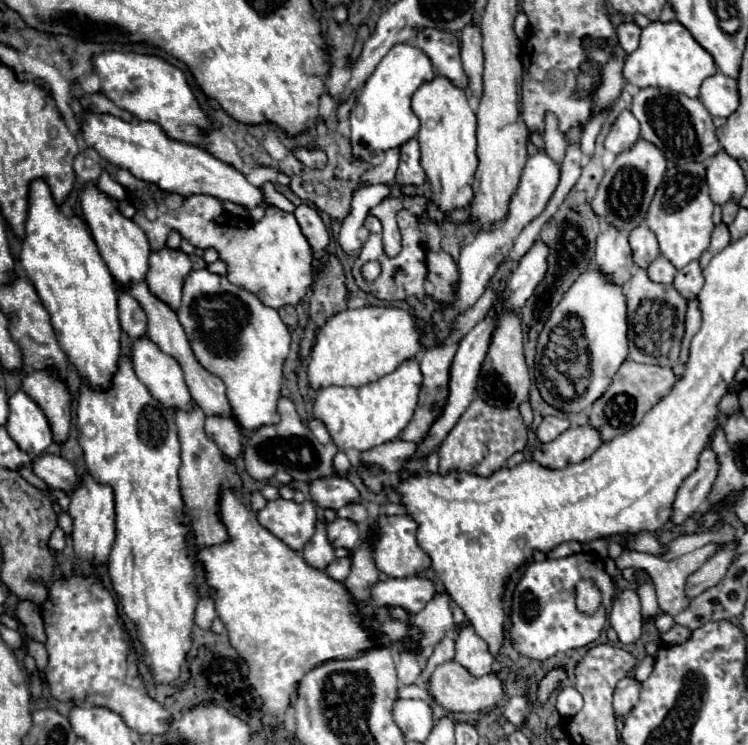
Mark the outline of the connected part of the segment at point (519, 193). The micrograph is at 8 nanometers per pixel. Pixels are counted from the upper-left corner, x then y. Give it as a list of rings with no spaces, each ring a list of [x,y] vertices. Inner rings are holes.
[[[538,151],[536,155],[528,157],[524,169],[522,169],[522,177],[520,183],[514,191],[514,195],[510,197],[508,203],[508,213],[504,219],[492,223],[492,225],[484,225],[480,229],[480,233],[474,237],[474,241],[470,245],[466,245],[460,253],[460,261],[458,261],[458,269],[460,269],[460,301],[456,301],[456,305],[452,305],[452,309],[436,309],[436,313],[432,315],[432,325],[436,329],[438,339],[444,337],[444,333],[448,333],[448,329],[452,327],[452,321],[458,313],[462,313],[468,305],[472,305],[472,301],[478,301],[480,293],[484,293],[488,281],[492,279],[492,275],[496,273],[498,265],[506,259],[508,251],[514,245],[514,239],[520,235],[520,231],[532,221],[536,219],[544,207],[548,205],[552,193],[556,191],[556,185],[560,181],[560,165],[550,159],[544,151]]]

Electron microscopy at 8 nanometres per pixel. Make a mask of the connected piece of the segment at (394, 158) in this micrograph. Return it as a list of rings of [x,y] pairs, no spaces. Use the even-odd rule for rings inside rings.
[[[398,147],[388,149],[384,163],[380,167],[374,167],[374,169],[366,171],[364,177],[362,177],[362,183],[364,185],[372,185],[372,183],[394,183],[398,161],[400,161],[400,149]]]

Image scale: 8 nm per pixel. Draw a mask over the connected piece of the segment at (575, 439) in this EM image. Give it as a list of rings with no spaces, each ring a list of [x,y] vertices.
[[[592,425],[570,427],[550,443],[542,443],[534,449],[532,457],[548,469],[562,469],[568,463],[580,463],[588,459],[602,445],[600,431]]]

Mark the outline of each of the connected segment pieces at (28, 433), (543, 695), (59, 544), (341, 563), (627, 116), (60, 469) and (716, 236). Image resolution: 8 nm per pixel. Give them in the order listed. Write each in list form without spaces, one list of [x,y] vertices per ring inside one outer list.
[[[16,391],[8,399],[10,417],[6,423],[8,435],[28,455],[42,455],[52,445],[52,431],[42,409],[24,393]]]
[[[554,669],[554,671],[550,671],[550,673],[542,679],[542,683],[538,685],[538,701],[544,703],[544,701],[548,699],[548,695],[556,689],[556,685],[558,685],[564,677],[566,677],[566,671],[564,671],[564,669]]]
[[[56,527],[50,535],[48,547],[56,552],[61,551],[66,546],[66,535],[60,527]]]
[[[344,557],[344,559],[336,559],[332,561],[332,565],[328,565],[326,569],[326,575],[330,575],[334,581],[344,581],[350,573],[350,565],[352,565],[352,559],[350,557]]]
[[[622,111],[612,125],[604,141],[604,147],[612,153],[622,153],[624,149],[628,149],[628,145],[632,145],[632,141],[638,141],[638,137],[640,137],[640,125],[636,117],[630,111]]]
[[[58,455],[36,457],[32,463],[32,469],[40,479],[44,479],[54,489],[72,493],[78,487],[78,475],[74,471],[74,465],[70,465],[66,459]]]
[[[720,223],[720,225],[714,229],[714,233],[712,233],[712,243],[710,243],[710,247],[708,247],[708,253],[710,253],[710,255],[720,253],[728,243],[730,243],[730,231],[728,231],[728,227],[726,227],[724,223]]]

